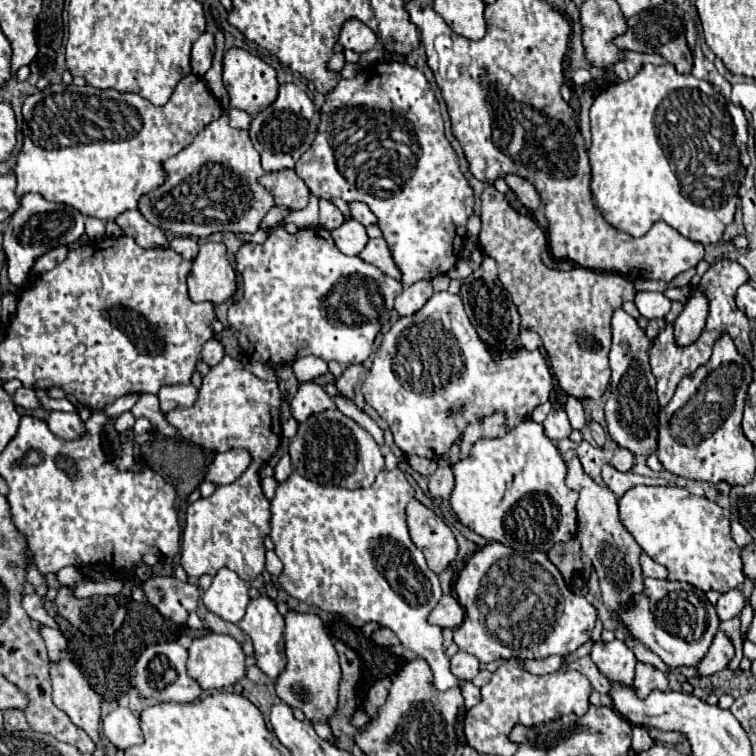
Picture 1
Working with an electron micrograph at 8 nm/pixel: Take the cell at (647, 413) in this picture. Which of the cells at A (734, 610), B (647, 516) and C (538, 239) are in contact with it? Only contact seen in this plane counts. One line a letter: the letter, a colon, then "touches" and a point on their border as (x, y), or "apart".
A: apart
B: apart
C: touches (610, 345)

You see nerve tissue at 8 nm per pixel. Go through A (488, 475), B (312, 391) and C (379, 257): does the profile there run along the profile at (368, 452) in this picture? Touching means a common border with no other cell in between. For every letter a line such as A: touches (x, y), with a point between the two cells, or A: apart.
A: apart
B: touches (316, 414)
C: apart

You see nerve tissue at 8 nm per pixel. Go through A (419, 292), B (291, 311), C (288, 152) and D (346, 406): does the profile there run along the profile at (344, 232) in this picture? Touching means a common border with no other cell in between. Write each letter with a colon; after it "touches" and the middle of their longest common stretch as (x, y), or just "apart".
A: apart
B: touches (338, 248)
C: apart
D: apart

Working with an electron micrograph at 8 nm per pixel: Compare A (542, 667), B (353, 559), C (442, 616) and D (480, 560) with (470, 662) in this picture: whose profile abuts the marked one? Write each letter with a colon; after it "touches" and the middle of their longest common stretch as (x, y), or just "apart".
A: apart
B: touches (452, 672)
C: apart
D: touches (473, 655)

